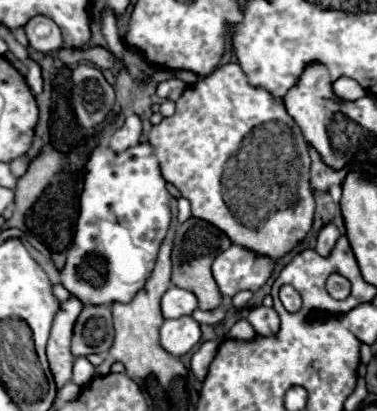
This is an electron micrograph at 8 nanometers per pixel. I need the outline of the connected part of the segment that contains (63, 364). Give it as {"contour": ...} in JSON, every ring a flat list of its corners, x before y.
{"contour":[[70,297,68,301,62,303,52,323,46,357,50,361,50,373,54,373,54,385,58,391,64,387,66,381,72,379,74,357,70,353,70,339,72,339,74,321,78,319,78,313,82,311,82,307,84,305,76,297]]}

